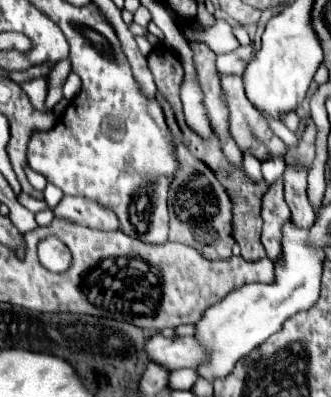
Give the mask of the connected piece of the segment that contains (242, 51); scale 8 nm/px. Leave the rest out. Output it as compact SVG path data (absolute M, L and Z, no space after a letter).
M247 44L247 46L239 46L237 50L233 50L229 54L217 56L217 68L219 68L219 72L221 74L237 74L237 76L241 76L243 70L245 70L245 66L249 64L253 52L253 45Z

